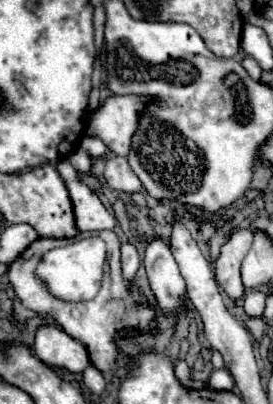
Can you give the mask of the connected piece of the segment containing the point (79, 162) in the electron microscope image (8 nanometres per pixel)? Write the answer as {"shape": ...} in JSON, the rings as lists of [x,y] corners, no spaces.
{"shape":[[[77,147],[73,153],[67,155],[67,159],[71,161],[71,165],[73,165],[77,171],[89,173],[89,169],[91,169],[91,157],[89,157],[89,153],[87,153],[85,149]]]}

